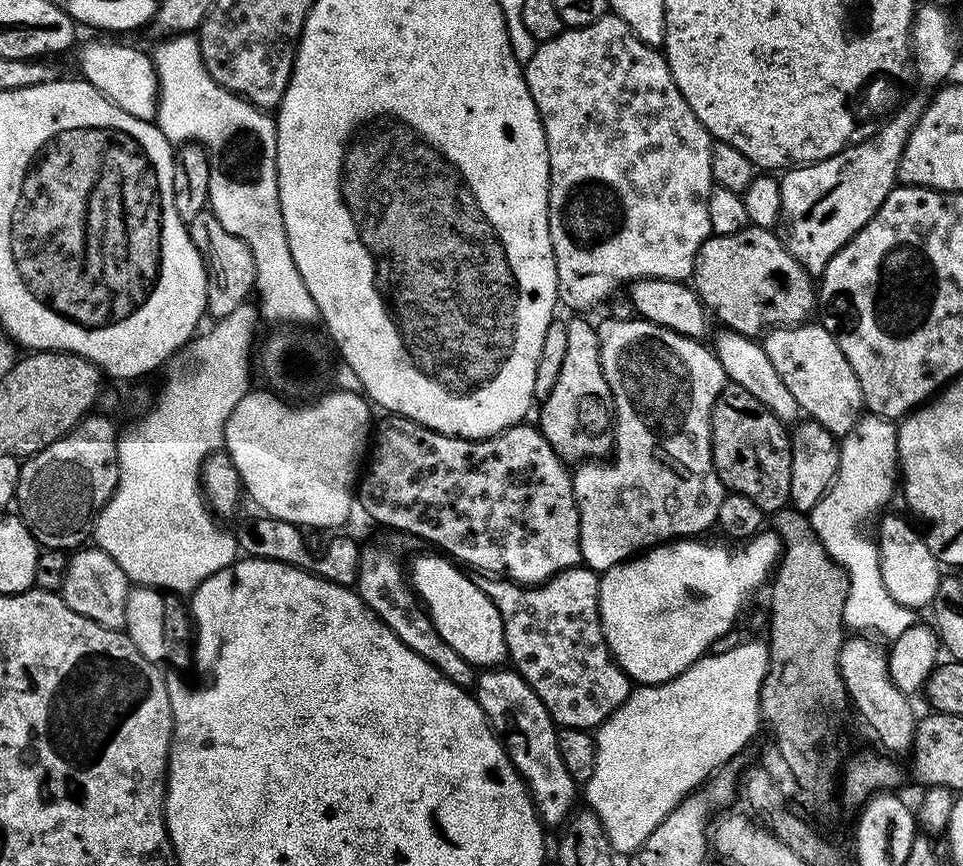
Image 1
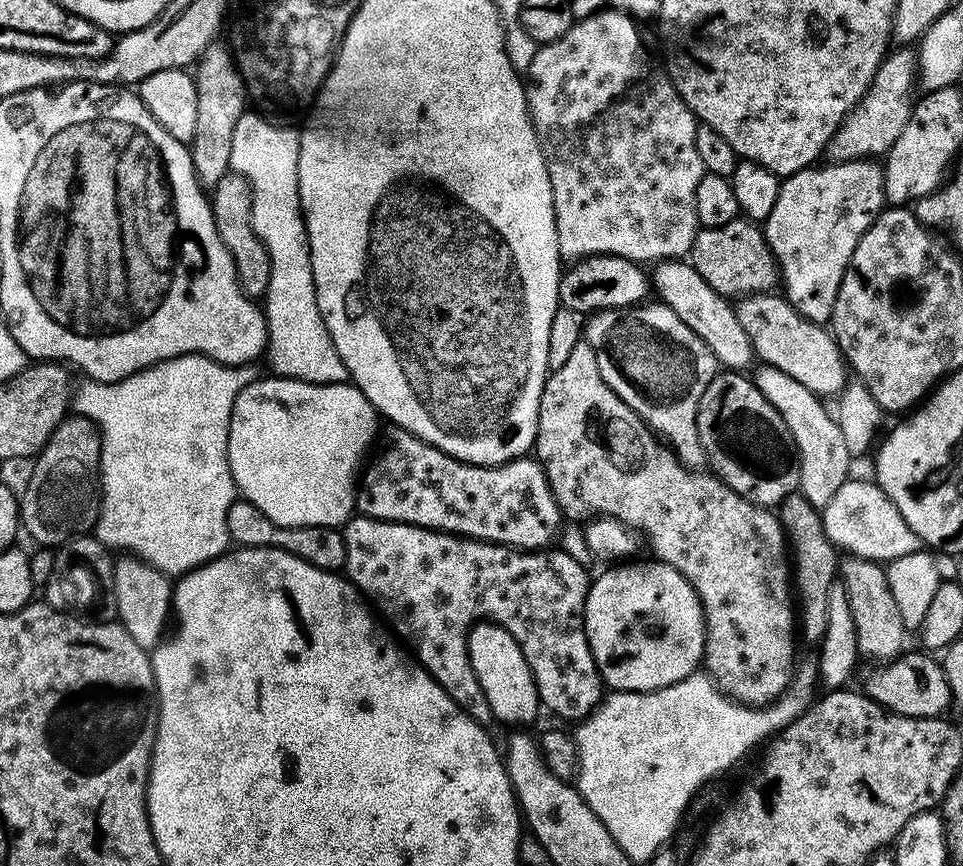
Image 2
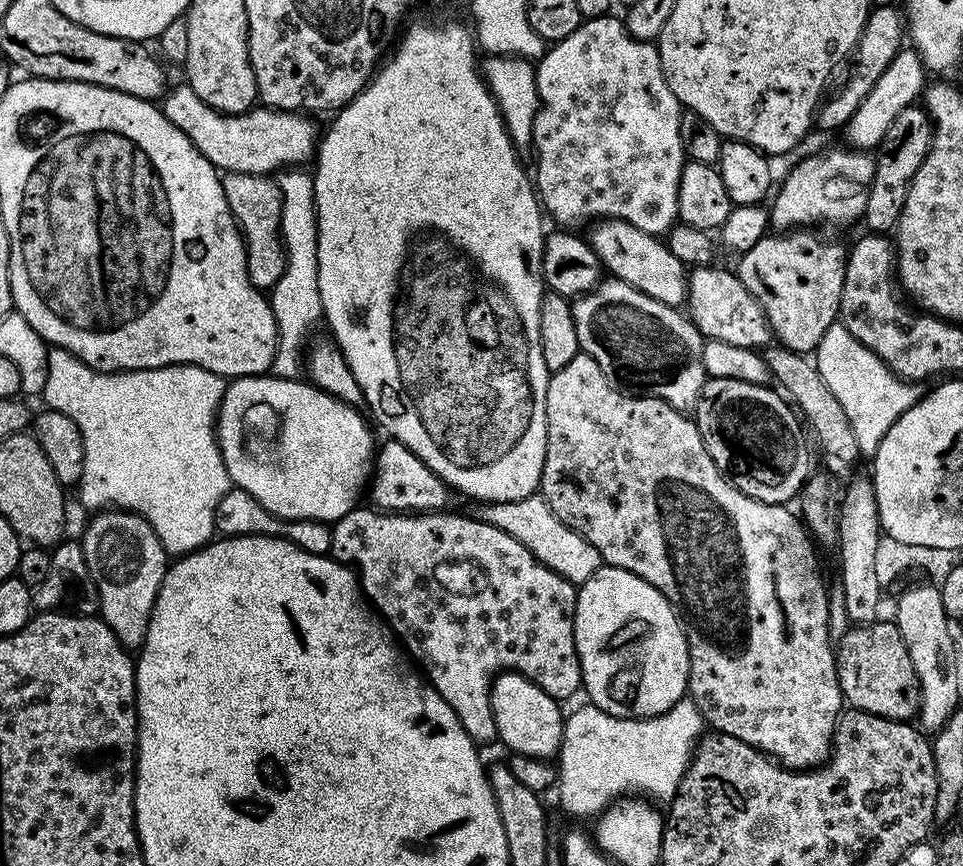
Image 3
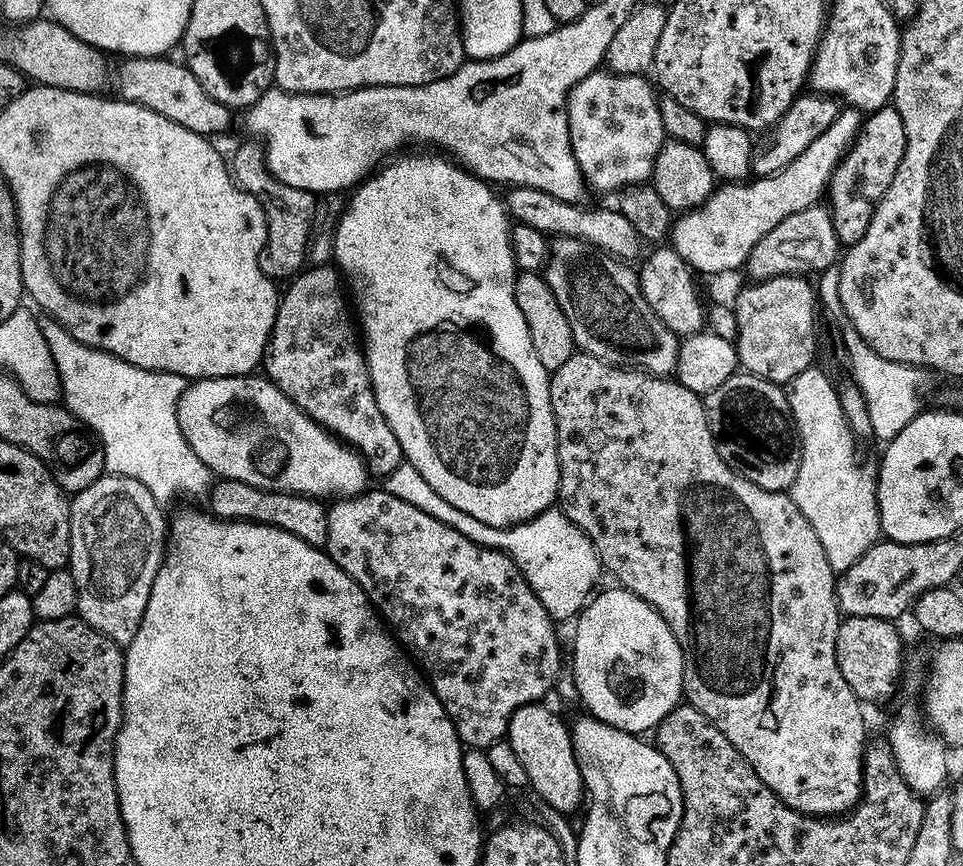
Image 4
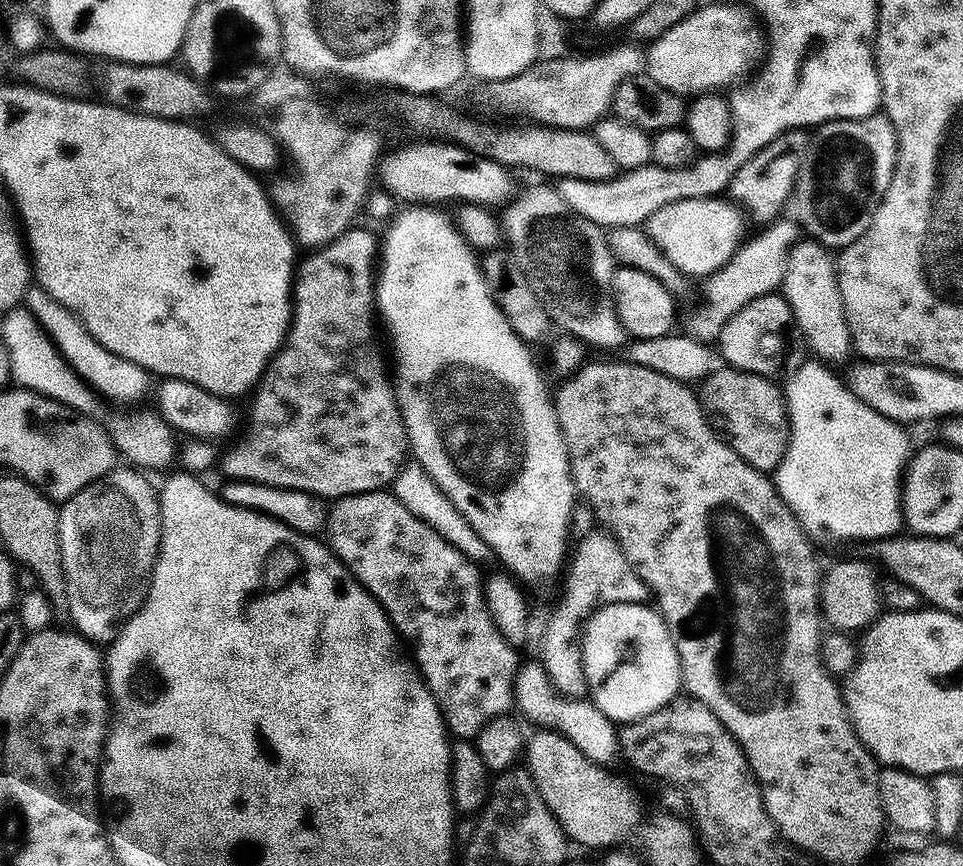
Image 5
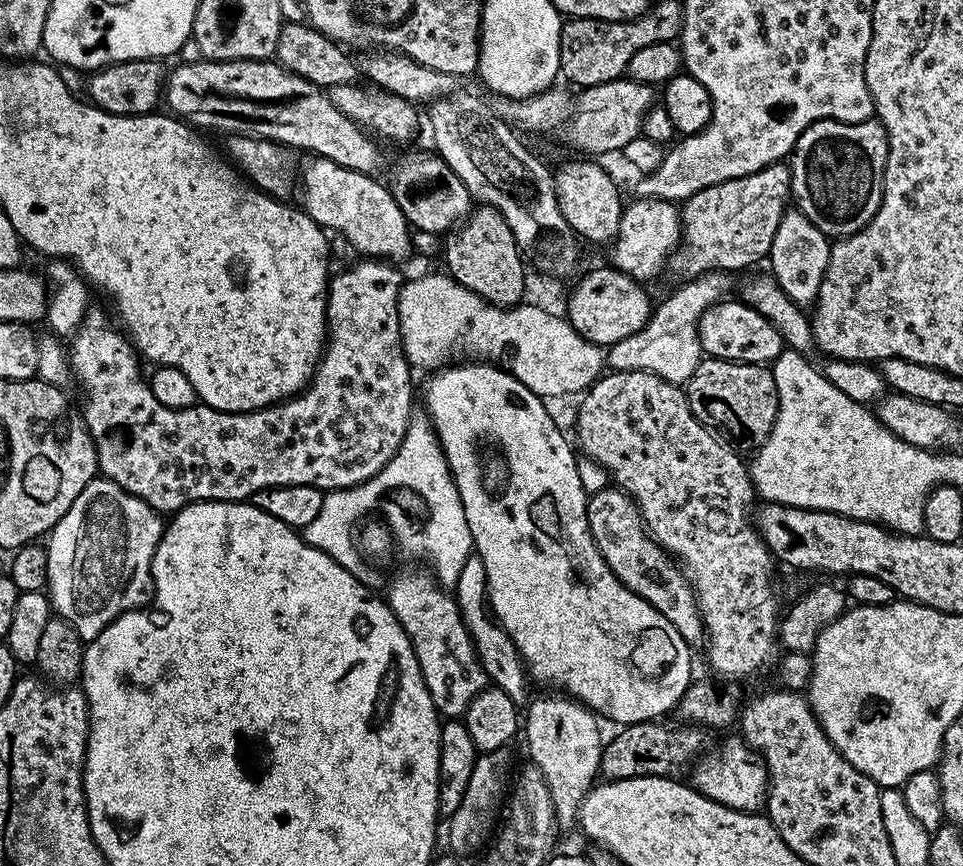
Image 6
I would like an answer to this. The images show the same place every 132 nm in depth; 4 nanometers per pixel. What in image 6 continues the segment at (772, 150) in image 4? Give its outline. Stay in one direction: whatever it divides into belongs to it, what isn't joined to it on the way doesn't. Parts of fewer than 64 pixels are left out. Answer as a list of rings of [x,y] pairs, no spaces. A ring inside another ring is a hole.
[[[784,162],[698,190],[680,208],[682,243],[670,257],[670,270],[679,278],[701,276],[713,270],[733,274],[739,268],[763,261],[774,242],[778,222],[782,222],[789,207],[791,190],[792,169]]]

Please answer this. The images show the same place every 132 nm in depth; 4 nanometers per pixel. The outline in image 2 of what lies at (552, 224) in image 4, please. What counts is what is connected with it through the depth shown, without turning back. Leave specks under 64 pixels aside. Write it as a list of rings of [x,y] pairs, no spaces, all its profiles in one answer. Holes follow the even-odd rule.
[[[683,259],[666,260],[653,268],[656,269],[651,269],[650,284],[654,292],[660,295],[657,297],[667,308],[674,310],[674,314],[678,314],[678,318],[682,318],[682,322],[686,322],[686,326],[690,326],[690,330],[698,334],[698,338],[702,338],[717,361],[728,370],[751,369],[752,360],[754,361],[752,343],[746,330],[742,330],[742,324],[738,322],[735,307],[725,297],[718,295],[708,285],[706,278],[702,278],[702,274],[698,274],[698,270]]]

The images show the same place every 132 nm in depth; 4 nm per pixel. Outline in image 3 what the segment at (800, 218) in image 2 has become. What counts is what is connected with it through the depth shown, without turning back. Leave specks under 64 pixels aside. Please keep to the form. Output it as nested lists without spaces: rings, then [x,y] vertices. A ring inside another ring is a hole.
[[[815,231],[765,234],[750,250],[743,252],[734,265],[736,277],[764,311],[773,337],[790,351],[801,354],[815,353],[822,334],[837,323],[846,263],[846,248],[819,240],[812,232]]]

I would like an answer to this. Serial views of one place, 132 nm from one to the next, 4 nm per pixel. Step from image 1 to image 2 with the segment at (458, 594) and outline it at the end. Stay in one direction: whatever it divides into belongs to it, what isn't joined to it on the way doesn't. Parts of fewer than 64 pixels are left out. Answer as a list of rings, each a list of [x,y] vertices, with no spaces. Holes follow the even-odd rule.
[[[473,623],[468,634],[468,657],[472,663],[475,687],[484,695],[488,708],[504,724],[528,726],[542,712],[540,695],[532,677],[530,666],[513,638],[501,624]]]

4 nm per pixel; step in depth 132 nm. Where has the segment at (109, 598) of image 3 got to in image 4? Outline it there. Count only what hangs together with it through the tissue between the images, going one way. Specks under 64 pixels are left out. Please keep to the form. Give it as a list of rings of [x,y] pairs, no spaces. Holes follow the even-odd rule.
[[[105,474],[70,500],[70,554],[67,567],[77,587],[76,612],[115,644],[134,642],[154,578],[166,551],[165,509],[134,478]]]

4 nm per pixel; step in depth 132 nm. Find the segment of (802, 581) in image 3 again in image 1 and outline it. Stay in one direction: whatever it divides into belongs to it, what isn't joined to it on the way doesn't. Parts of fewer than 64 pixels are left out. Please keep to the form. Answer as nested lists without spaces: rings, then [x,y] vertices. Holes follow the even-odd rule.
[[[571,319],[567,321],[567,327],[566,354],[561,370],[554,378],[553,389],[543,397],[538,427],[554,454],[565,464],[576,466],[585,458],[604,458],[613,451],[614,416],[606,399],[596,328],[584,320]]]

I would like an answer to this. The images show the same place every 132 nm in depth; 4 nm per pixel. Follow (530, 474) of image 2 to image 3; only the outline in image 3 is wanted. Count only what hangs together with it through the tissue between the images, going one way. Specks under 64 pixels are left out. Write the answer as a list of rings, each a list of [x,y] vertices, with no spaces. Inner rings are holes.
[[[391,438],[385,439],[385,444],[375,449],[374,463],[370,473],[371,503],[377,509],[385,512],[403,512],[419,514],[422,512],[438,512],[449,507],[448,495],[450,489],[422,458],[415,456],[402,442]]]

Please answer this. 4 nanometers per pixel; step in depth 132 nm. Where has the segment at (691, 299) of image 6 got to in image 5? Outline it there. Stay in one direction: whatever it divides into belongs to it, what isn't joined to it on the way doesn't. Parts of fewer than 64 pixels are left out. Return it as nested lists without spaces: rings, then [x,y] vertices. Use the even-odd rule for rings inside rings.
[[[777,218],[771,224],[761,227],[757,236],[749,235],[720,269],[711,272],[703,281],[705,304],[697,310],[696,317],[692,320],[690,332],[693,337],[703,342],[715,341],[724,323],[738,314],[742,306],[754,302],[754,298],[762,298],[779,289],[784,280],[788,249],[798,239],[797,221],[784,219]]]

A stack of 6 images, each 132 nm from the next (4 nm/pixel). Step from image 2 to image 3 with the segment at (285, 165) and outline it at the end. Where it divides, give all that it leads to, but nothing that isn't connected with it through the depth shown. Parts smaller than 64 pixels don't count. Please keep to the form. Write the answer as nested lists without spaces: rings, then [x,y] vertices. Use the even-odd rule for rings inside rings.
[[[284,170],[279,173],[278,183],[282,194],[280,237],[284,240],[284,273],[270,290],[277,339],[270,372],[283,380],[294,380],[302,372],[302,357],[309,343],[308,335],[312,327],[322,320],[318,290],[318,226],[311,175],[307,171],[304,173],[304,170]]]

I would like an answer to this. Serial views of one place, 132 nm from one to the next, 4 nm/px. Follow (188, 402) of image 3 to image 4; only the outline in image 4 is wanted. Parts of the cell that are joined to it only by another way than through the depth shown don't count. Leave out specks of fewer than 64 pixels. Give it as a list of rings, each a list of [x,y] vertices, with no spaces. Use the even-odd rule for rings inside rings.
[[[47,314],[39,317],[38,330],[42,330],[42,338],[46,338],[46,346],[50,346],[50,358],[54,358],[54,366],[58,366],[63,407],[74,413],[100,441],[104,466],[111,475],[142,482],[161,506],[168,506],[175,496],[203,497],[207,493],[214,477],[202,458],[190,450],[190,442],[182,438],[182,430],[178,426],[178,402],[186,387],[185,377],[169,372],[151,372],[103,352],[101,348],[86,346]]]

